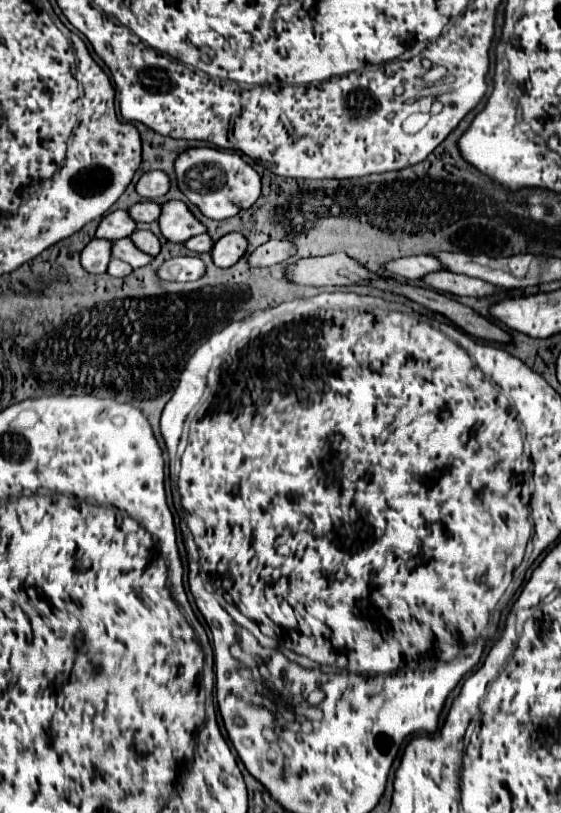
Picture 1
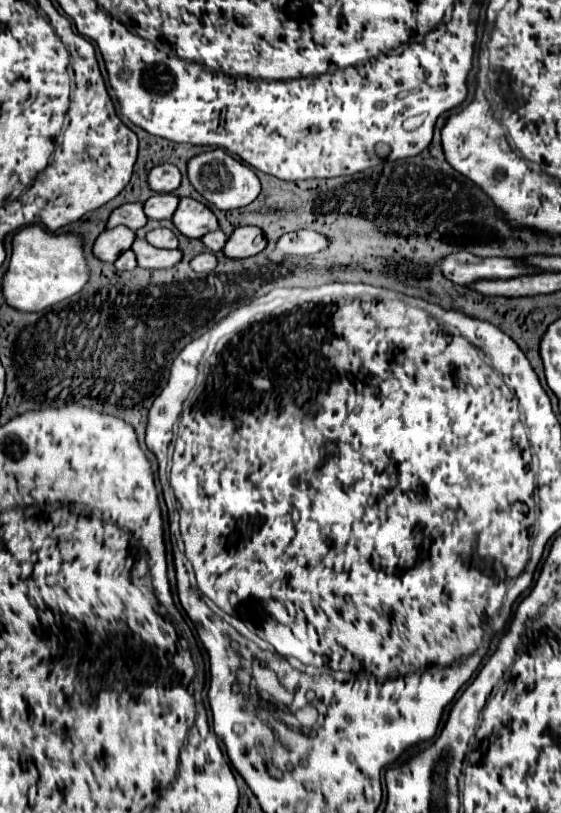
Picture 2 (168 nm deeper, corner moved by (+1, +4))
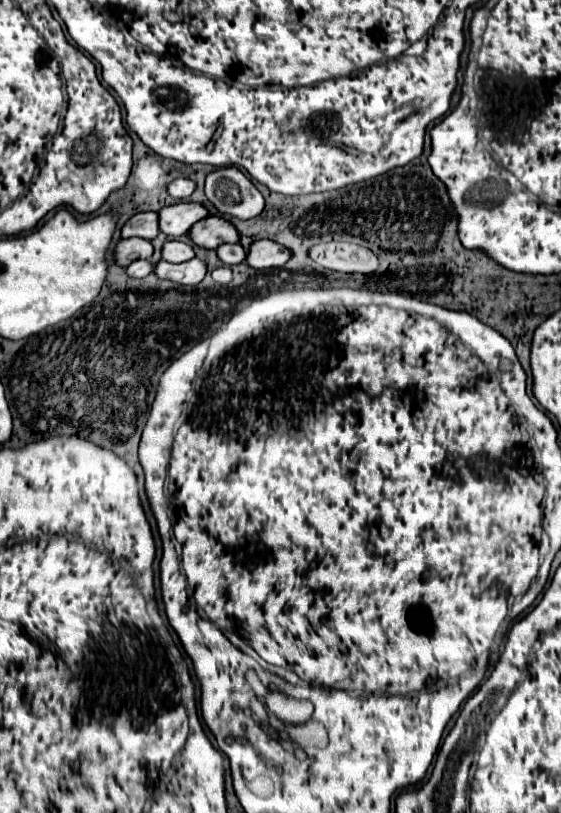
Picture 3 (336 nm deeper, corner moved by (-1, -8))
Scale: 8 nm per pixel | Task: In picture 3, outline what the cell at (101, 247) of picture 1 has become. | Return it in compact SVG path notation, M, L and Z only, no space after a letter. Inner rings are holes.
M130 238L130 240L120 240L114 248L114 258L116 264L126 268L130 262L138 258L150 258L152 256L152 244L142 238Z

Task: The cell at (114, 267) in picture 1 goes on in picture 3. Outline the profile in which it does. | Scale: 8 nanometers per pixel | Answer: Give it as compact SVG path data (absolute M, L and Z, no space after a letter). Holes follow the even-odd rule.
M136 260L136 262L132 262L126 268L126 272L132 278L146 278L152 272L152 262L148 262L148 260Z

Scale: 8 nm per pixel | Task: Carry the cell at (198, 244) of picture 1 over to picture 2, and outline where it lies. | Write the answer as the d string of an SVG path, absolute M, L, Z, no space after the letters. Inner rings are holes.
M214 230L214 232L210 232L210 234L206 234L202 238L202 242L206 244L206 248L212 250L212 252L220 252L224 248L226 240L228 240L228 236L222 230Z

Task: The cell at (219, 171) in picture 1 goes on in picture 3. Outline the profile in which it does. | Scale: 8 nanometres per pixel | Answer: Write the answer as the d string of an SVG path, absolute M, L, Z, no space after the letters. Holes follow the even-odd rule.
M236 166L210 172L206 176L204 194L220 214L228 214L240 220L254 218L264 210L264 198L260 190Z

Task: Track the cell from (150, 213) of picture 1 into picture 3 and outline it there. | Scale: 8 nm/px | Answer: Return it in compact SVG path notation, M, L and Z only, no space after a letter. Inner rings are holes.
M176 202L172 206L164 206L158 212L158 226L160 226L160 232L168 236L184 236L188 234L190 226L202 220L204 216L208 216L208 212L202 204Z

